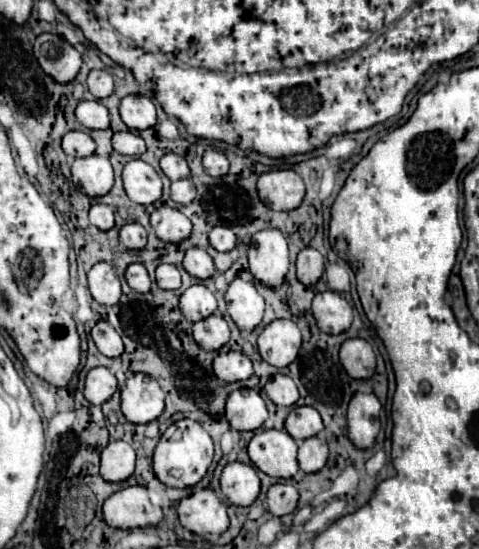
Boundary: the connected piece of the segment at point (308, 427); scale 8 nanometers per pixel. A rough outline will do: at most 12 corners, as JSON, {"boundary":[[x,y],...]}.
{"boundary":[[293,407],[285,431],[297,443],[323,431],[313,407]]}

